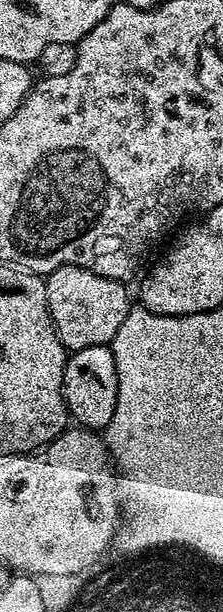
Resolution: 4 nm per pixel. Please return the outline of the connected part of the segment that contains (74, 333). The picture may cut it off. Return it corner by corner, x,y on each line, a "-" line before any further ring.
58,266
45,278
47,284
47,307
55,325
61,344
68,351
81,348
93,348
110,344
125,320
129,303
127,303
127,286
124,283
97,276
80,266

